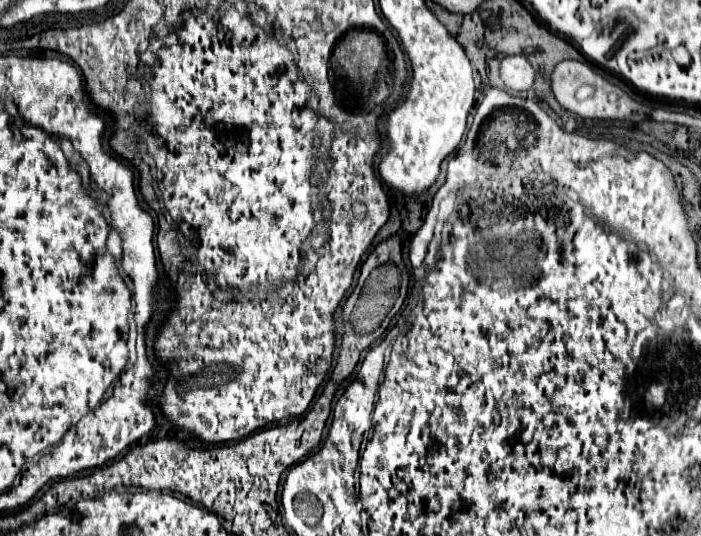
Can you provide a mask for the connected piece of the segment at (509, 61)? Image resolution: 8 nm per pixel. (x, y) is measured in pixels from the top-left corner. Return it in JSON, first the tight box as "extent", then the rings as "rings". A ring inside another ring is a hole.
{"extent":[500,54,534,91],"rings":[[[522,54],[506,56],[500,63],[500,79],[512,91],[528,91],[534,83],[534,69]]]}

